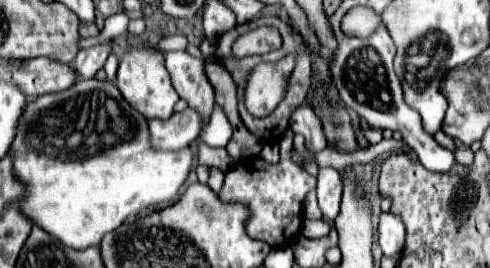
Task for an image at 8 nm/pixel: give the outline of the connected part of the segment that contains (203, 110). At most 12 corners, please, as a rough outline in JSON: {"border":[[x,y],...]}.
{"border":[[168,52],[166,68],[178,96],[200,112],[206,128],[214,90],[204,62]]}

